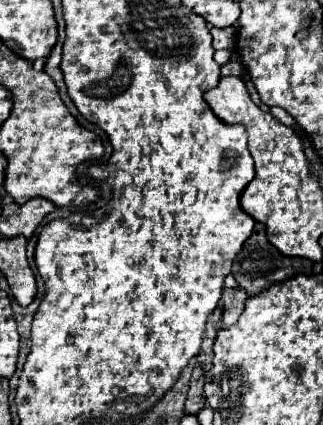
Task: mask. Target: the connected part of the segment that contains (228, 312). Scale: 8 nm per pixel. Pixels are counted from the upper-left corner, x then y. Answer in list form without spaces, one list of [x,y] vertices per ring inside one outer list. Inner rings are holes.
[[[236,287],[236,289],[224,289],[224,293],[222,293],[222,301],[224,301],[222,323],[224,323],[224,327],[228,327],[228,325],[238,321],[238,317],[244,311],[246,299],[248,299],[248,295],[240,287]]]

